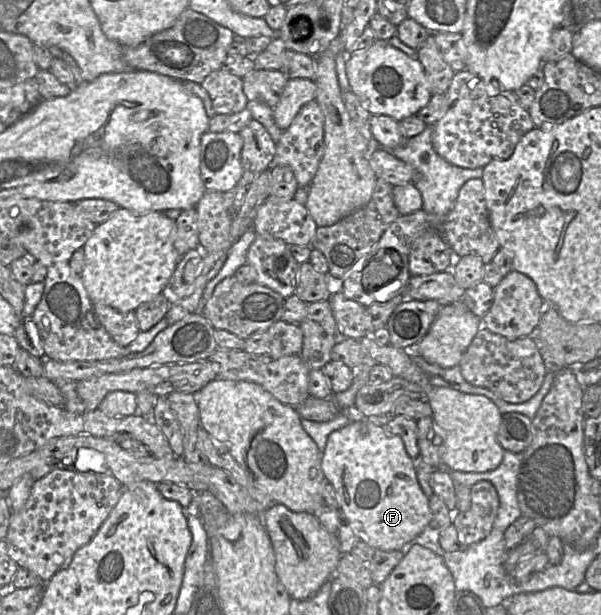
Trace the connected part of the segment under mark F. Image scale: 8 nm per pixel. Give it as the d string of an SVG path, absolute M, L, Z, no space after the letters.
M361 419L329 434L321 455L321 469L337 494L339 510L351 529L360 540L372 547L383 551L402 550L406 545L412 545L410 542L415 540L432 520L429 498L418 483L415 459L407 453L402 438L390 434L384 426Z

